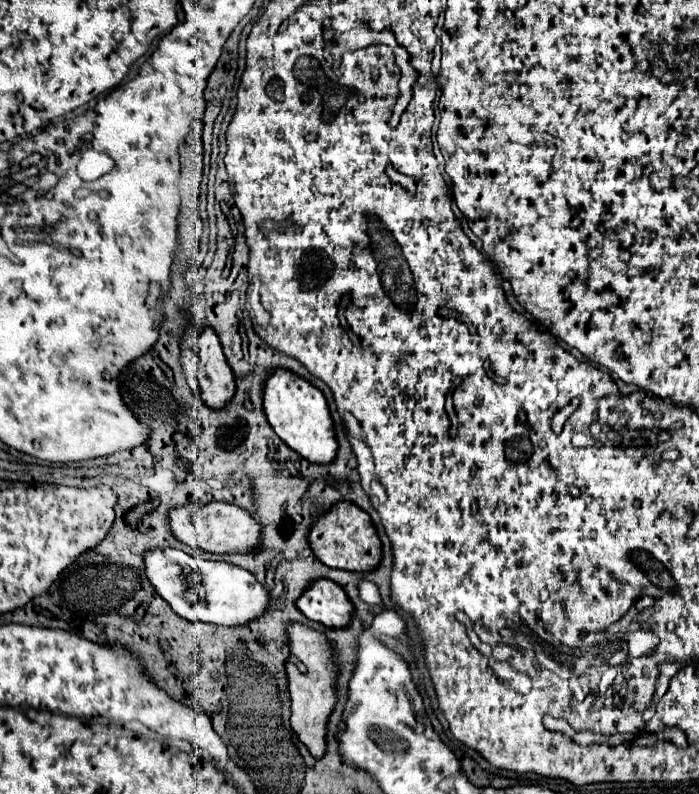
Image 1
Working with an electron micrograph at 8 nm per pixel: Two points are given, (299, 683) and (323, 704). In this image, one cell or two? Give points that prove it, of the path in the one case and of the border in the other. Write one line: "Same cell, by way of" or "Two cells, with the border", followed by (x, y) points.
Same cell, by way of (316, 695)

